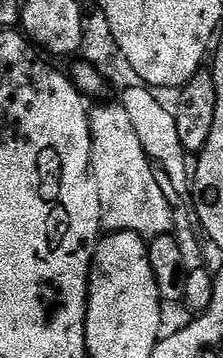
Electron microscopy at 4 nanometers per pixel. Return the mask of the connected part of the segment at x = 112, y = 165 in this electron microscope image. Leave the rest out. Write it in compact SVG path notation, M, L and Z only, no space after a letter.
M120 102L101 103L95 106L89 113L89 132L91 133L91 153L89 154L89 165L91 168L91 179L95 184L95 199L101 209L101 226L106 232L130 231L136 235L144 237L146 240L157 238L158 235L168 235L174 230L173 228L173 206L174 204L167 197L163 197L163 189L159 189L159 181L157 180L157 171L154 164L147 157L147 153L143 149L143 144L139 142L139 136L136 135L135 129L131 125L131 120L127 114L127 109L123 109Z

